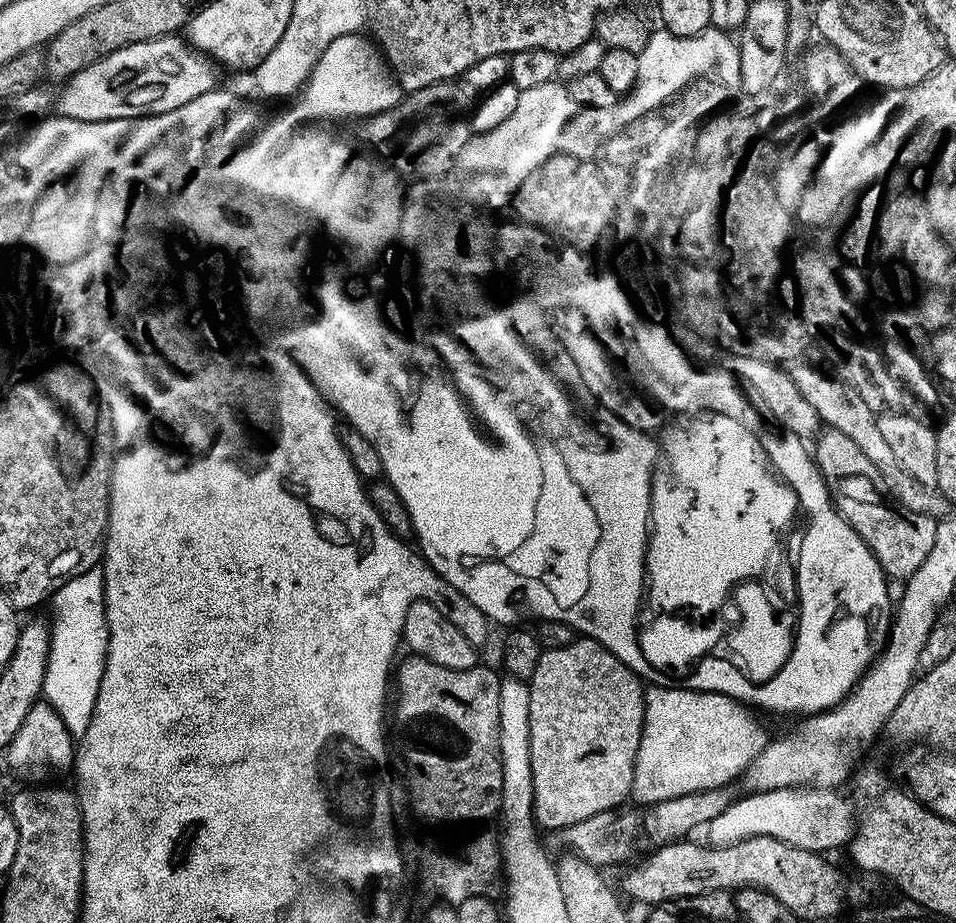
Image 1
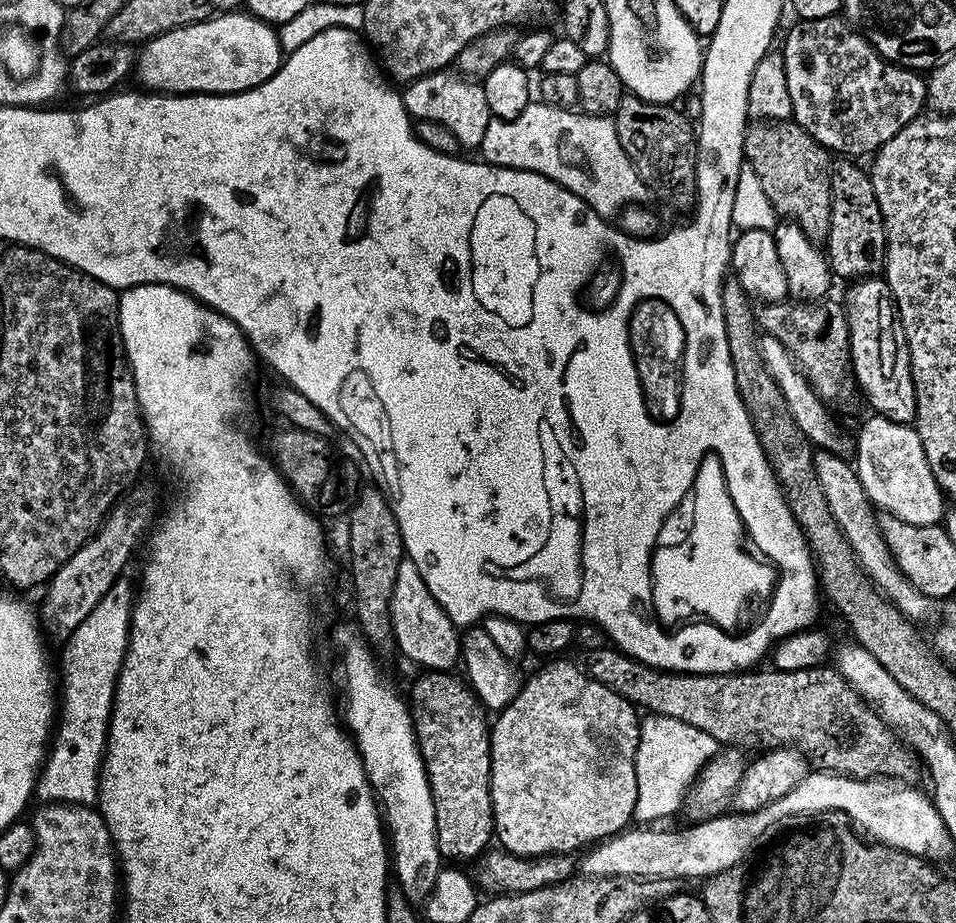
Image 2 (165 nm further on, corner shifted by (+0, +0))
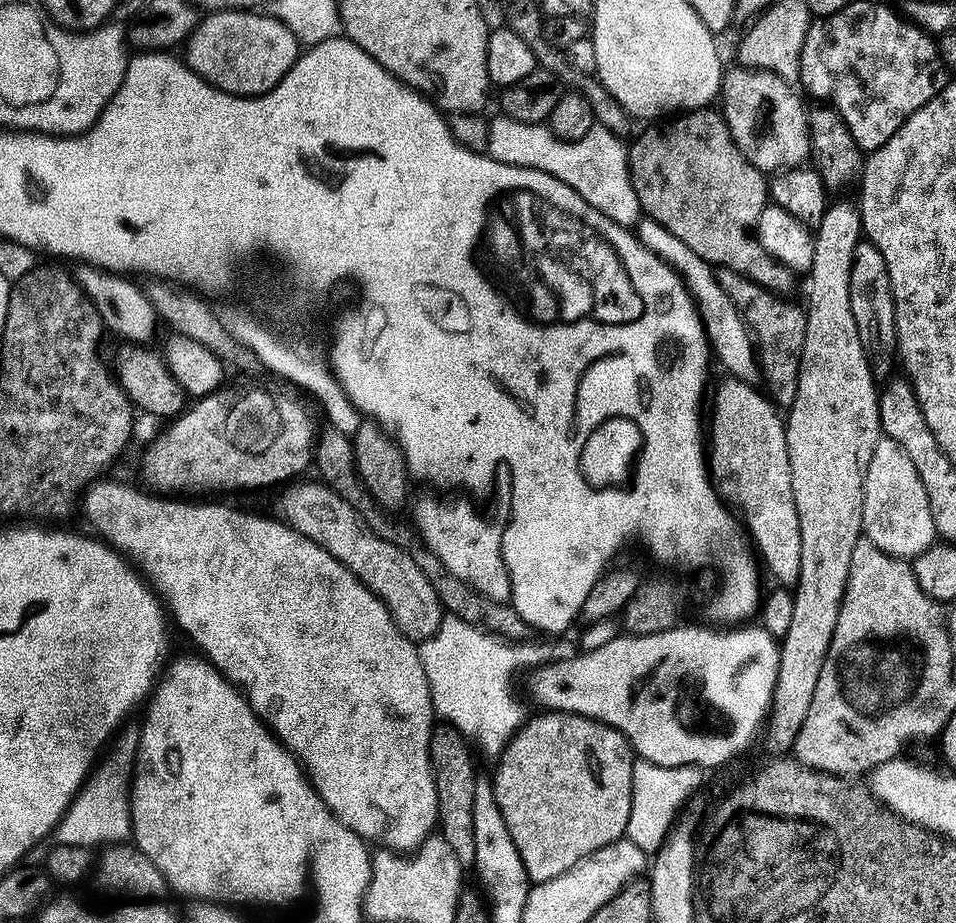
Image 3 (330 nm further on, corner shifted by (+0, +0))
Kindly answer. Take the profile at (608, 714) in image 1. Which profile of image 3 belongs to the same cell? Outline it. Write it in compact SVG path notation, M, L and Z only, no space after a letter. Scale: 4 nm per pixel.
M548 710L540 715L544 716L538 716L534 720L532 718L525 719L524 725L517 730L512 741L507 744L495 761L495 764L497 763L496 774L494 773L491 777L493 792L497 798L502 819L506 822L506 827L514 840L514 846L517 847L518 854L521 855L522 864L526 868L526 874L532 884L541 884L550 878L558 878L558 874L566 874L566 870L570 870L570 866L582 862L582 858L594 854L594 850L602 850L602 846L621 839L627 833L630 802L632 801L632 762L634 759L634 753L628 744L628 739L618 730L614 730L602 722L579 716L573 712Z

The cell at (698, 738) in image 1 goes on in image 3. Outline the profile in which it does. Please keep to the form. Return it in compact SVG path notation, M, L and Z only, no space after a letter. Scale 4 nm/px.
M639 758L632 762L632 801L626 838L646 854L655 854L677 819L676 807L700 784L701 769L695 764L667 768Z

